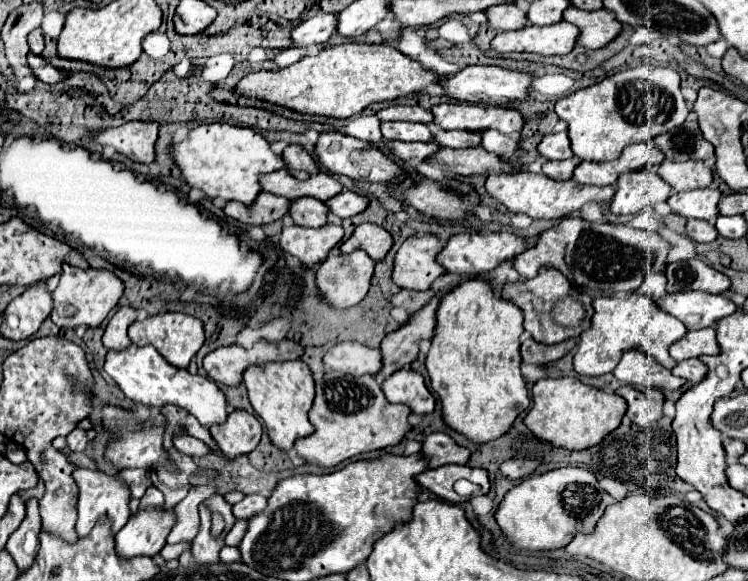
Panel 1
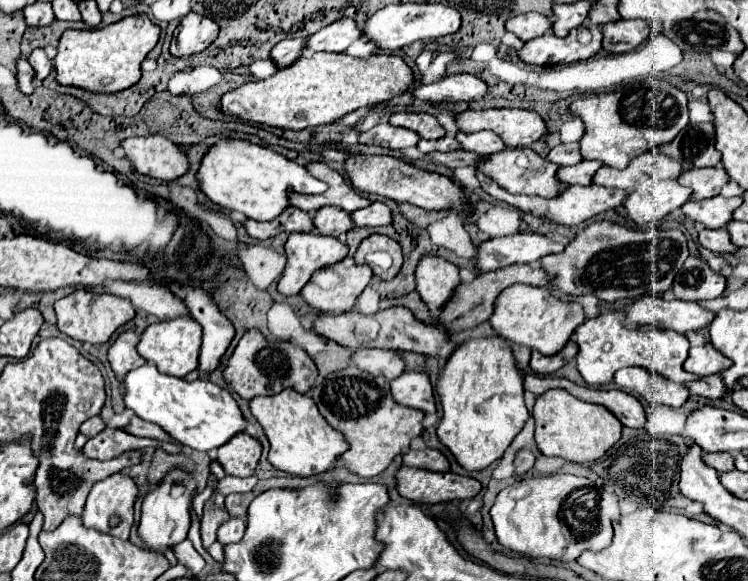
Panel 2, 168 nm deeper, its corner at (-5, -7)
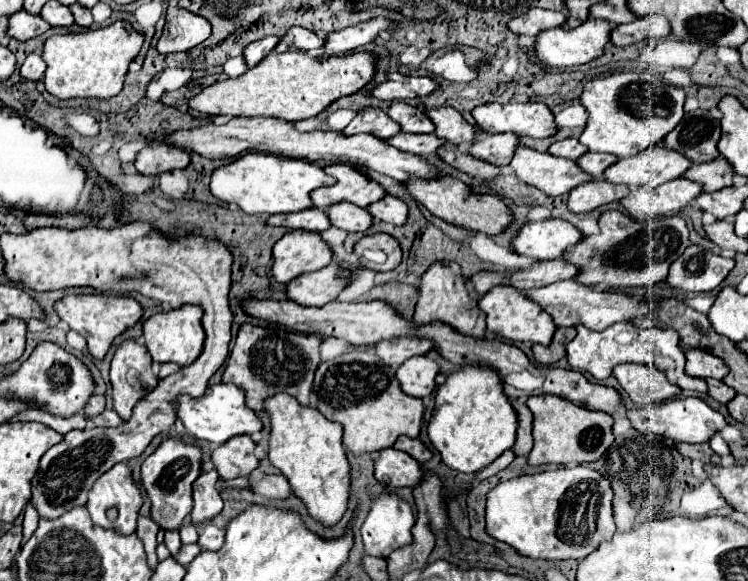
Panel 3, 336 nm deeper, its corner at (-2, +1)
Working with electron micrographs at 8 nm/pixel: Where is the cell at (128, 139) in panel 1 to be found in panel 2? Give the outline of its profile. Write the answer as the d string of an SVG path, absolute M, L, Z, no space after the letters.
M164 136L128 138L122 142L122 150L138 174L172 182L188 172L186 152Z

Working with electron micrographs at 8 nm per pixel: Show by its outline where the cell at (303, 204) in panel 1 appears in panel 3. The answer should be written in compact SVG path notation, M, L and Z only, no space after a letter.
M339 202L329 206L327 216L331 220L331 226L341 228L345 232L365 232L373 222L367 210L353 206L349 202Z

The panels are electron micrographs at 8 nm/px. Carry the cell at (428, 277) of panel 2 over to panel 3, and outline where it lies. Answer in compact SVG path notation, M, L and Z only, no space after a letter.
M433 262L427 272L421 276L419 286L419 300L415 308L413 320L417 324L427 324L431 320L443 320L445 324L453 326L461 334L469 336L483 336L485 334L485 314L477 306L477 300L471 298L469 290L465 288L467 282L461 276L461 268L455 262Z

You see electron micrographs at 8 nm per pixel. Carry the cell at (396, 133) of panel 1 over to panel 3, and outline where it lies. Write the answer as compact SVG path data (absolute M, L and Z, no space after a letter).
M363 108L359 114L353 118L353 122L343 130L343 134L353 136L353 134L373 134L377 138L391 138L401 132L401 126L391 120L381 108Z

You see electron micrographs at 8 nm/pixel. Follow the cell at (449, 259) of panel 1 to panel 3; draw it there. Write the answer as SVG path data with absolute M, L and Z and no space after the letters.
M541 220L529 222L517 230L511 238L513 252L533 260L553 260L581 240L581 232L565 220Z

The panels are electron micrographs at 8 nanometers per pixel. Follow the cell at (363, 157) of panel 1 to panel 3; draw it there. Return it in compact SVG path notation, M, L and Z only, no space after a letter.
M439 176L433 180L413 178L413 180L403 182L403 186L431 214L435 214L451 224L463 226L463 228L483 232L483 234L499 234L511 222L511 212L501 198L497 198L495 194L477 194L467 184L463 184L461 180L457 180L453 176Z

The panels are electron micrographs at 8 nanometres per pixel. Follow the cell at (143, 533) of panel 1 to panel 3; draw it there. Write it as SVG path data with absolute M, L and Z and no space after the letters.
M165 438L159 448L143 462L141 482L151 500L151 518L163 530L177 530L183 518L193 508L191 486L201 474L201 450L197 444L183 442L179 438Z

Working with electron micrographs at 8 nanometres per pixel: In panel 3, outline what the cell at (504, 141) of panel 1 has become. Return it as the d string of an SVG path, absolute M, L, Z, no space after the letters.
M449 106L427 110L427 116L435 124L435 132L439 138L451 142L451 144L465 144L475 140L475 126L471 126L457 110Z

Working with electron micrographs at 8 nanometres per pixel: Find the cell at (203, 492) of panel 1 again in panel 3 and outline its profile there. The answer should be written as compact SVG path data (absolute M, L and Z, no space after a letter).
M253 474L247 476L253 488L267 496L267 498L287 498L289 496L289 482L283 474L265 474L263 478L255 478Z

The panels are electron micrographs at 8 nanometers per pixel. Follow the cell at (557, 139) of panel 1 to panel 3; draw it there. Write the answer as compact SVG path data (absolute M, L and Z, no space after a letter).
M575 136L573 138L567 138L567 140L559 140L559 142L551 144L551 148L549 148L549 154L561 156L561 158L571 158L571 160L579 158L585 152L587 152L587 148Z

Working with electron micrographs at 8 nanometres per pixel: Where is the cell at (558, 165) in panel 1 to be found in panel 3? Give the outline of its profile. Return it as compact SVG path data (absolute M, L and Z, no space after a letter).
M589 152L589 154L583 154L581 158L575 160L575 164L587 172L591 178L601 178L605 168L611 166L613 162L617 162L619 158L613 156L613 154L597 154L597 152Z

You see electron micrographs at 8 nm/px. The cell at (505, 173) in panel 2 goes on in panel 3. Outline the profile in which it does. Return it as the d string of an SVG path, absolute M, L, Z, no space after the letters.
M517 146L513 160L509 162L515 178L539 188L547 196L567 194L571 188L593 180L585 174L573 160L549 156L547 152L537 152L527 146Z

